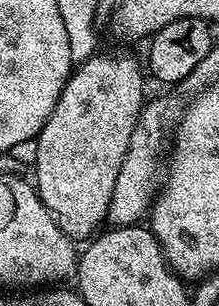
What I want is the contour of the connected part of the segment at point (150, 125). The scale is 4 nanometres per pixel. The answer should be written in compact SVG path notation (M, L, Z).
M152 99L145 102L140 119L136 122L122 169L118 169L118 181L114 181L114 197L110 197L110 209L107 222L113 228L131 227L139 224L140 219L152 210L152 201L158 190L156 162L160 159L160 142L164 139L164 130L171 128L182 114L182 103L176 99Z

